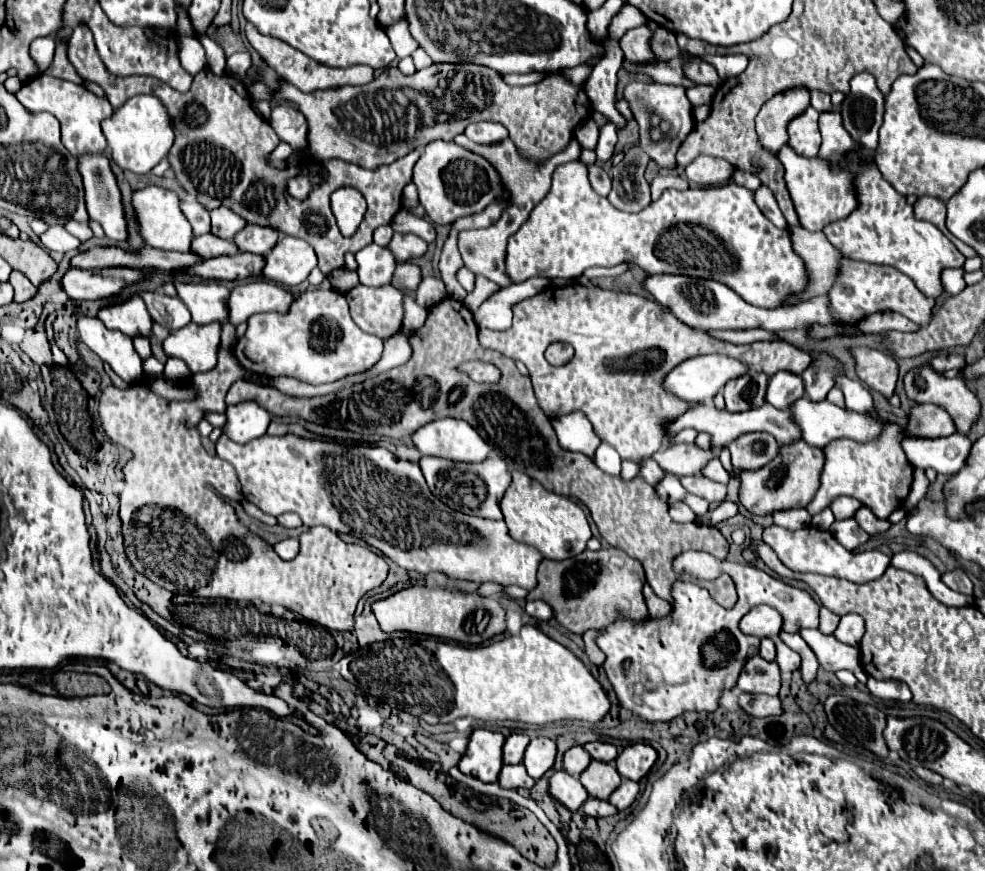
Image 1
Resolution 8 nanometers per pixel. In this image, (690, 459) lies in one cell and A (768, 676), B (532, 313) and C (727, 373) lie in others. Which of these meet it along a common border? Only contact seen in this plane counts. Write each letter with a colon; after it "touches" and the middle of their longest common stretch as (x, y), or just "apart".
A: apart
B: touches (658, 450)
C: apart

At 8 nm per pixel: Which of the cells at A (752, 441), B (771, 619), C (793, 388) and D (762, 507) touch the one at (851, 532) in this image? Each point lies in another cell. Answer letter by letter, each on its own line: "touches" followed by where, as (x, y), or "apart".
A: apart
B: apart
C: apart
D: apart

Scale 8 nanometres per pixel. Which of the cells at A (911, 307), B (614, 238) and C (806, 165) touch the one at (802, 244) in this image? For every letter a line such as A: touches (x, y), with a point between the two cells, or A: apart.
A: touches (837, 276)
B: touches (802, 260)
C: touches (809, 230)

